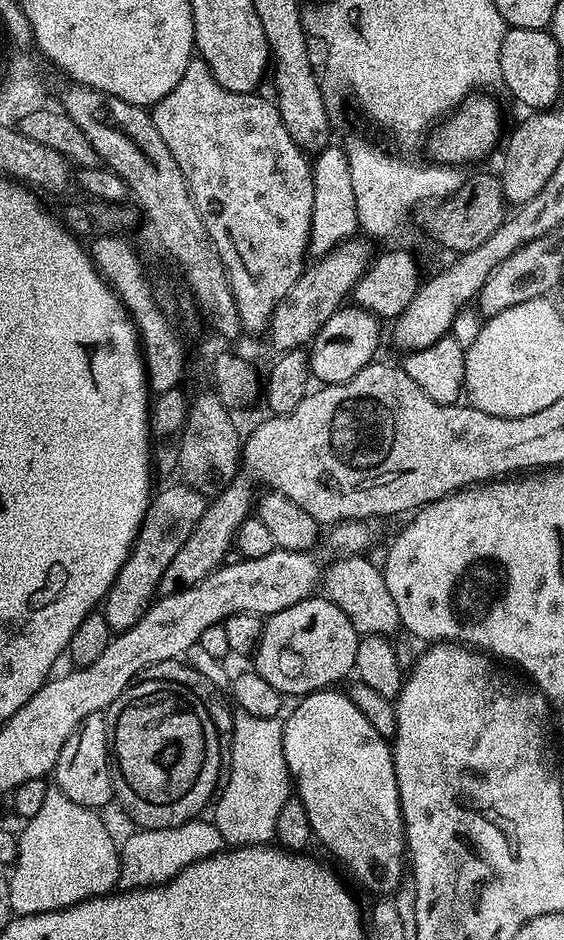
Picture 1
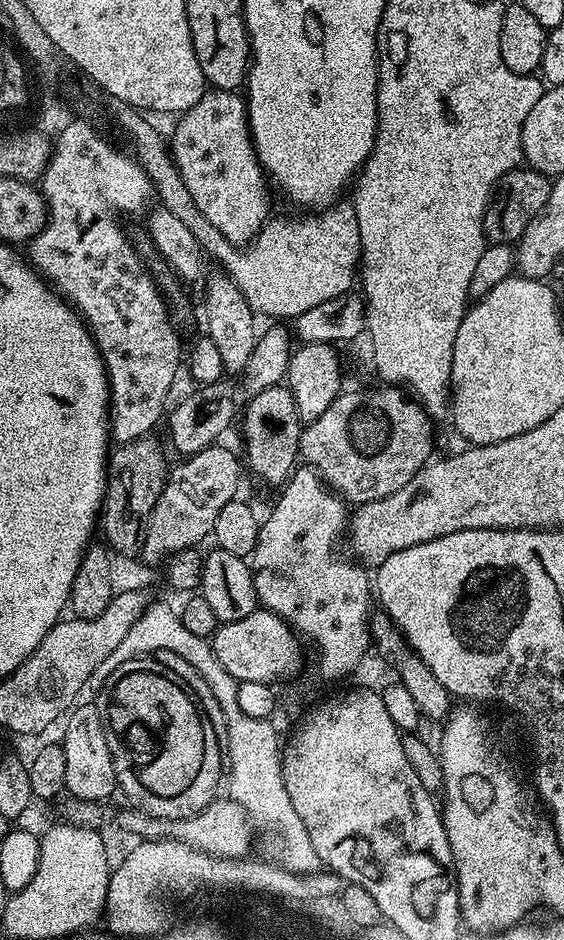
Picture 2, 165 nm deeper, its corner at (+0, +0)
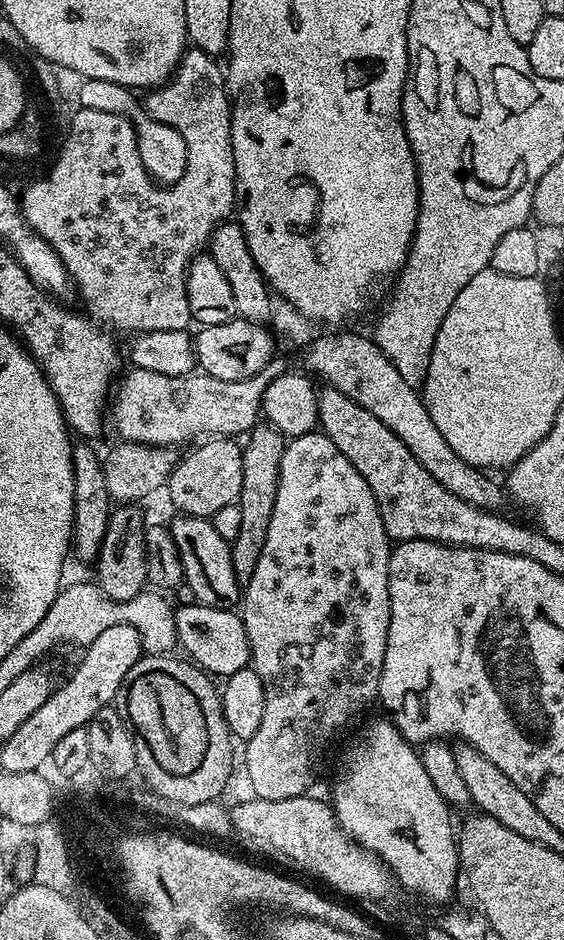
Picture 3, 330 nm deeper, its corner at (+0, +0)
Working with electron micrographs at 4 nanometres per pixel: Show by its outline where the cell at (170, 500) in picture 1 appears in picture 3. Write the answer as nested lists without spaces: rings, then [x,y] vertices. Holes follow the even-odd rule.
[[[208,438],[193,448],[196,449],[189,456],[181,455],[177,459],[176,468],[166,485],[166,493],[172,499],[177,513],[210,518],[218,510],[222,510],[222,506],[230,506],[240,499],[242,448],[232,438]]]

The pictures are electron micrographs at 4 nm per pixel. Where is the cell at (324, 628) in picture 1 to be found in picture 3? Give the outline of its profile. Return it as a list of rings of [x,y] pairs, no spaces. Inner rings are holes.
[[[199,602],[179,605],[175,609],[177,643],[183,646],[197,667],[218,678],[227,678],[230,674],[237,673],[251,661],[244,621],[234,613],[231,609],[214,608]]]

